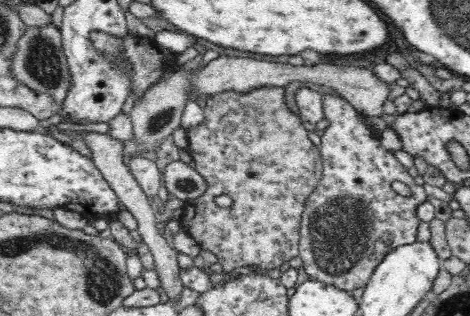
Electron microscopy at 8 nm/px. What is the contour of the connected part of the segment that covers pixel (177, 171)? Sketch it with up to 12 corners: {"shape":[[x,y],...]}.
{"shape":[[181,160],[164,167],[167,190],[185,203],[204,195],[208,182]]}

